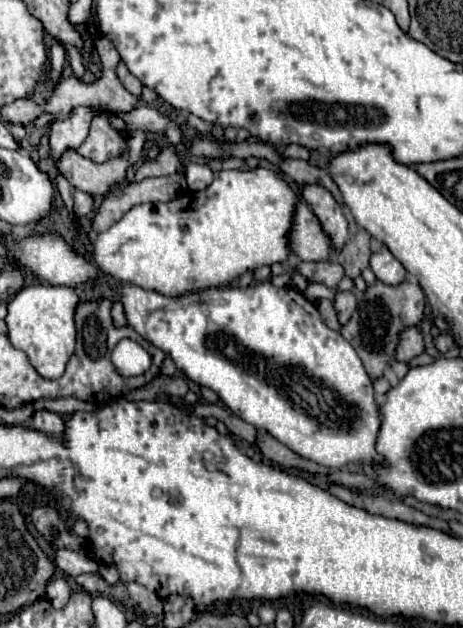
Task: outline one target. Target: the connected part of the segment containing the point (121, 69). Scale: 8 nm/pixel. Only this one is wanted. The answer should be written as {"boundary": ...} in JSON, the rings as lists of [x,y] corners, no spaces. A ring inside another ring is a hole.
{"boundary":[[[124,61],[118,63],[116,71],[118,71],[118,77],[120,77],[120,81],[124,83],[124,87],[126,87],[128,91],[132,91],[134,95],[140,95],[140,87],[142,87],[142,83],[128,71],[128,67],[124,67]]]}

